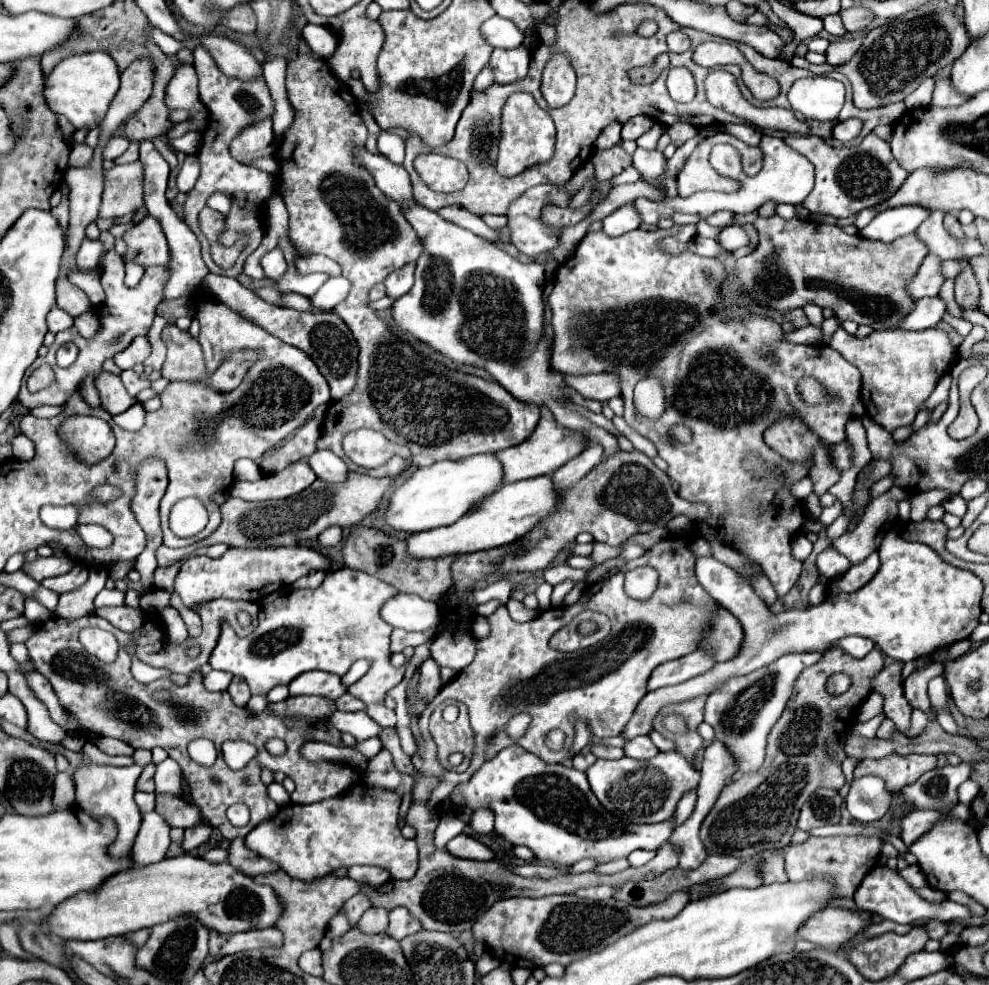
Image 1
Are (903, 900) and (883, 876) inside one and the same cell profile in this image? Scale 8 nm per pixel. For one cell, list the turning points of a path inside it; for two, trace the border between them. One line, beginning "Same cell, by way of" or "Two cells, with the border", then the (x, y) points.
Same cell, by way of (891, 894)

